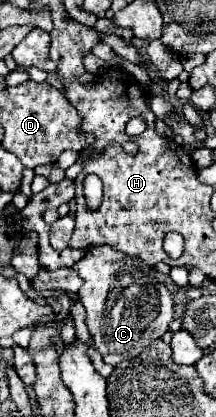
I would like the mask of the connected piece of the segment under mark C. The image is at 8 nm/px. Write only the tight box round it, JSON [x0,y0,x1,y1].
[73,246,175,366]

